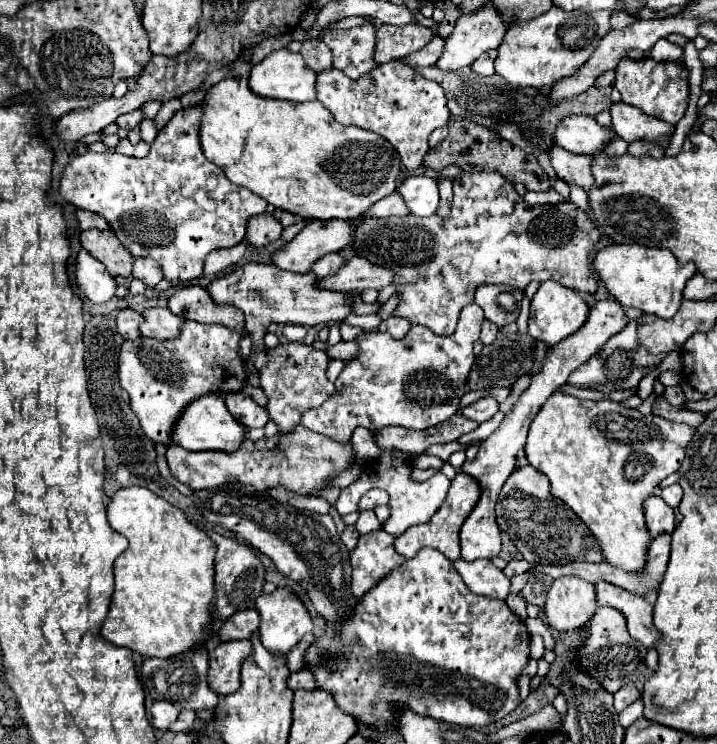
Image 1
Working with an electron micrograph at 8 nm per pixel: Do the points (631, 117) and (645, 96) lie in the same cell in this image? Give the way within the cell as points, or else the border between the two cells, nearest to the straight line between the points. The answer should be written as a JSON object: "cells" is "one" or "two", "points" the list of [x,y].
{"cells":"two","points":[[622,101],[625,102],[625,104],[636,106],[645,114],[653,115],[655,118],[660,118],[661,120],[668,122],[669,124],[675,125]]}

